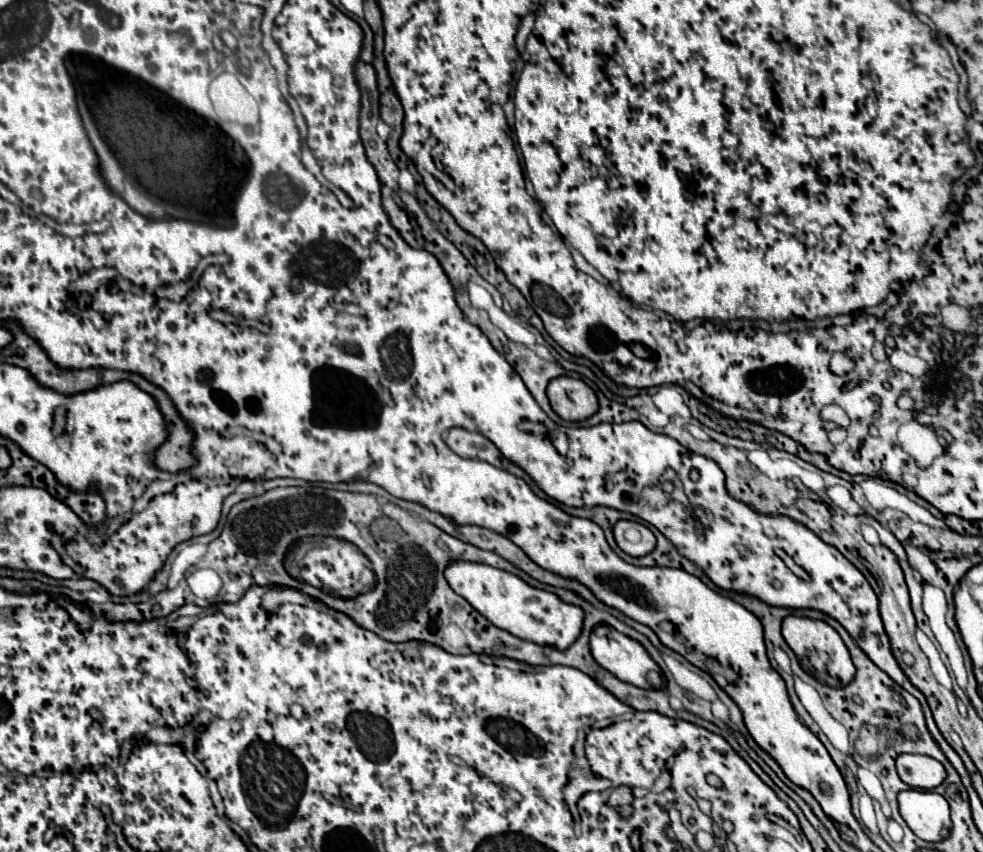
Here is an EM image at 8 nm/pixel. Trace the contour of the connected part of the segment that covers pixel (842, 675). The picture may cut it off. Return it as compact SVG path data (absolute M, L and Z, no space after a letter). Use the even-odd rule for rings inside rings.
M790 615L782 623L782 635L784 635L786 643L796 653L798 659L804 659L806 657L814 669L826 669L826 673L832 675L832 677L836 677L842 685L848 685L852 681L852 677L856 673L856 667L852 663L850 651L844 645L844 641L838 635L838 631L834 627L830 627L826 621Z

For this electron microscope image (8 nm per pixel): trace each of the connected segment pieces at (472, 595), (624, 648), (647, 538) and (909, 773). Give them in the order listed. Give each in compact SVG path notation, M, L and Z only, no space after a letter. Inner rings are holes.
M456 561L446 569L448 583L452 589L462 595L478 613L482 613L490 623L508 631L520 639L530 639L538 645L560 647L560 631L570 631L570 643L576 641L582 633L584 611L572 603L564 603L558 595L550 591L536 589L522 581L518 575L490 565L472 565L466 561ZM530 609L530 613L526 613ZM542 635L542 637L540 637ZM546 637L546 639L544 639Z
M596 626L589 643L596 663L616 675L620 681L646 689L646 673L658 669L654 659L636 639L618 633L611 626Z
M620 519L614 525L614 539L618 547L632 557L648 555L656 547L656 537L646 525L626 519Z
M898 755L896 769L900 779L916 789L934 789L946 779L944 765L928 755Z

